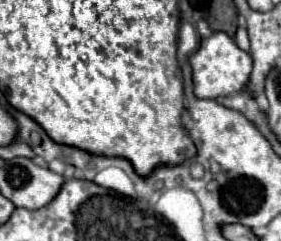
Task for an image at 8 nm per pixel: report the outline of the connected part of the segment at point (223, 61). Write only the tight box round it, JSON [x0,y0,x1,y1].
[189,31,253,99]

